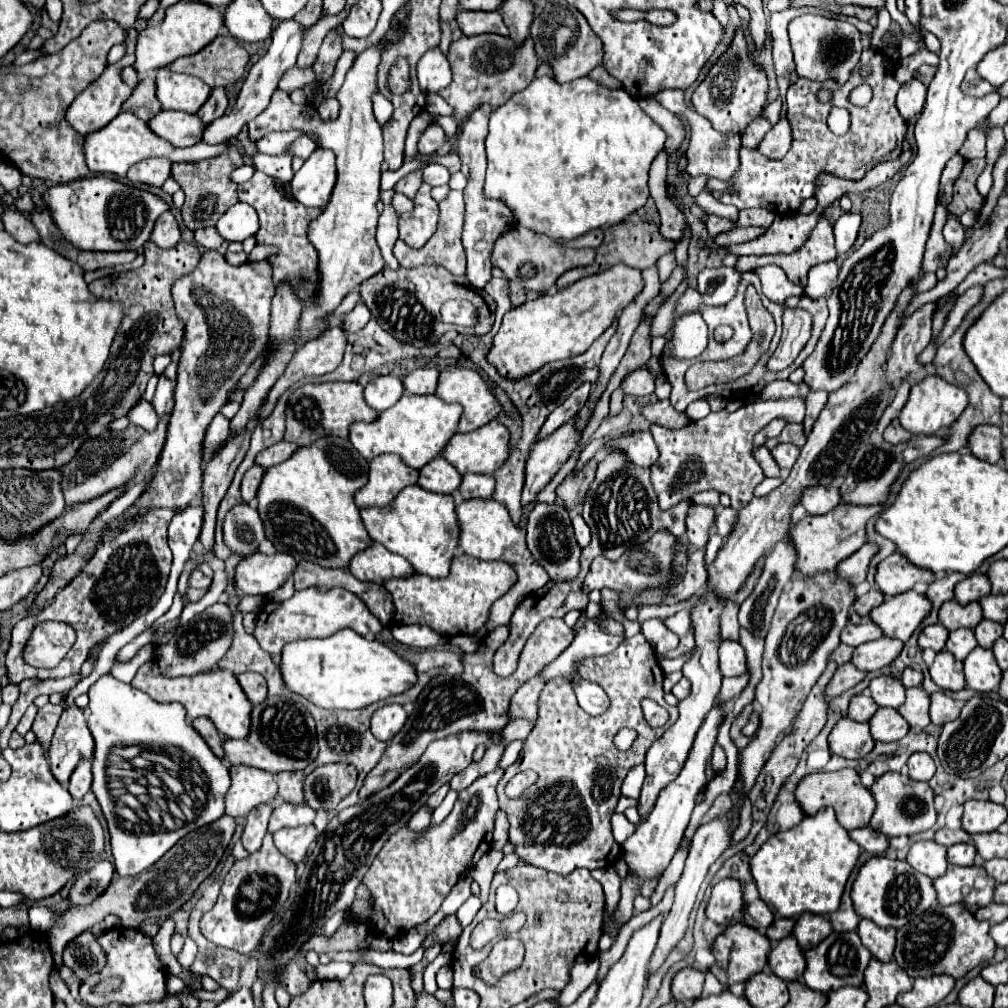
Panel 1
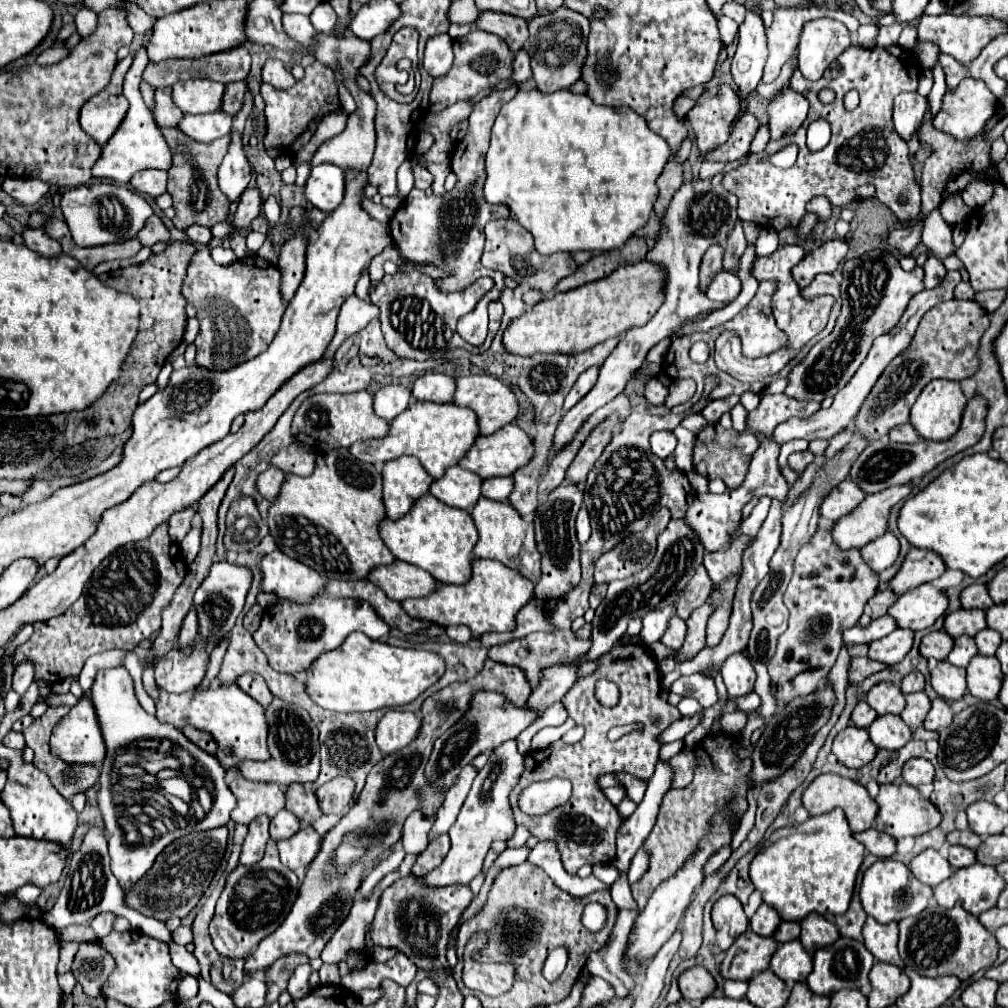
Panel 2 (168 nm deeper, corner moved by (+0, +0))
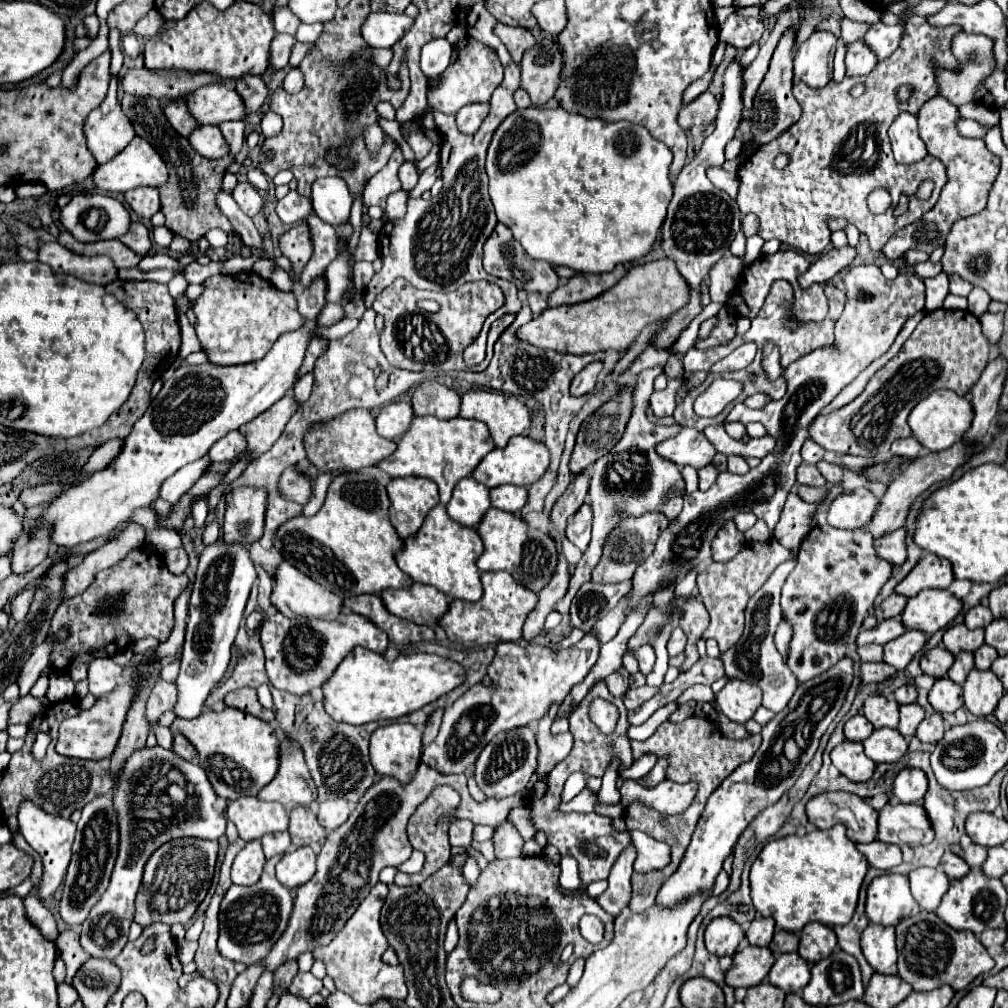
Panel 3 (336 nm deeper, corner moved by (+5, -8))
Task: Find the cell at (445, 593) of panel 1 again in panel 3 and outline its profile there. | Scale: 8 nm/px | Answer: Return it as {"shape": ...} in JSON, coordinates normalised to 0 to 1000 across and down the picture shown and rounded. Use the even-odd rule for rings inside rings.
{"shape":[[[479,567],[479,593],[473,597],[449,595],[443,609],[436,615],[443,633],[461,643],[475,643],[495,637],[517,635],[517,621],[523,609],[533,601],[533,589],[515,581],[503,567]]]}

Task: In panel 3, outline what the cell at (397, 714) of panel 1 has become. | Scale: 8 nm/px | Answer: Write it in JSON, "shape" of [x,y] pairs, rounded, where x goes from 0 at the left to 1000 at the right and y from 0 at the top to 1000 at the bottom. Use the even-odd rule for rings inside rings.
{"shape":[[[396,716],[374,722],[366,734],[366,750],[372,766],[404,778],[418,758],[418,728],[418,720]]]}

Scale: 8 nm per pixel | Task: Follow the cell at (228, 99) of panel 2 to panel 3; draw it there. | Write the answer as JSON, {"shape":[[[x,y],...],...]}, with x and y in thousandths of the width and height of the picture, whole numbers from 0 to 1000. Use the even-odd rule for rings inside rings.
{"shape":[[[241,75],[241,77],[237,77],[233,89],[241,95],[243,105],[245,105],[247,111],[255,111],[261,105],[265,93],[267,93],[267,87],[259,79],[259,75]]]}

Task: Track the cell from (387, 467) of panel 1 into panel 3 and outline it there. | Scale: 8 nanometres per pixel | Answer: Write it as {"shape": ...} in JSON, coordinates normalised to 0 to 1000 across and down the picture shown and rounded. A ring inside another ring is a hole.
{"shape":[[[390,474],[384,488],[388,494],[388,518],[400,536],[412,532],[424,508],[436,500],[434,480],[426,474]]]}

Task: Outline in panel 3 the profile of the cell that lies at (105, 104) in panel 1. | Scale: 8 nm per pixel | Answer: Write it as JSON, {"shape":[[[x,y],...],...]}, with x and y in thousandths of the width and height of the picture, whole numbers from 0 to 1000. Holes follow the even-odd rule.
{"shape":[[[110,77],[108,97],[104,97],[84,121],[88,149],[96,163],[104,163],[130,141],[130,135],[134,135],[134,129],[130,127],[130,121],[122,113],[116,99],[116,77]]]}

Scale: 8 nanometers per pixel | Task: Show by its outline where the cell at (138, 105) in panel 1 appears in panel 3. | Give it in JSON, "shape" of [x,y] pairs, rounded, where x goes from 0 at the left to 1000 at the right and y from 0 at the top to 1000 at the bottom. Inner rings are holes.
{"shape":[[[182,97],[172,99],[164,105],[164,115],[170,121],[170,125],[180,133],[180,135],[189,135],[189,131],[197,125],[197,121],[189,115],[188,111],[188,119],[186,119],[186,103],[182,101]]]}

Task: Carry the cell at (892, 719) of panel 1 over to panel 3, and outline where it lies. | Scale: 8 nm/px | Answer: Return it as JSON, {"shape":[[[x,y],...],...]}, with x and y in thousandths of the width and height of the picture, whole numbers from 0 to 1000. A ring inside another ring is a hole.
{"shape":[[[886,722],[866,724],[860,736],[856,736],[858,748],[868,756],[890,756],[900,746],[900,734]]]}

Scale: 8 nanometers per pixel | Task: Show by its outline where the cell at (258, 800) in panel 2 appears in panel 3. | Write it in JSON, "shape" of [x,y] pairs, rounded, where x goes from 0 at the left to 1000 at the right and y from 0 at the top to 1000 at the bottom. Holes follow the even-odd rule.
{"shape":[[[251,790],[227,796],[225,812],[235,819],[237,831],[243,835],[257,833],[267,825],[283,825],[287,817],[285,804],[277,796],[261,796]]]}

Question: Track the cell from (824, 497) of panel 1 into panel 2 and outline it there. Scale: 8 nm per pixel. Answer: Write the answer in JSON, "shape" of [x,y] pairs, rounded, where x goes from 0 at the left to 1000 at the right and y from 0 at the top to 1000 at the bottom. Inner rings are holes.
{"shape":[[[835,476],[815,496],[813,512],[817,512],[817,514],[827,518],[827,516],[839,512],[841,508],[845,508],[849,504],[849,500],[853,500],[857,496],[857,492],[859,490],[853,484],[849,484],[849,480],[845,476]]]}

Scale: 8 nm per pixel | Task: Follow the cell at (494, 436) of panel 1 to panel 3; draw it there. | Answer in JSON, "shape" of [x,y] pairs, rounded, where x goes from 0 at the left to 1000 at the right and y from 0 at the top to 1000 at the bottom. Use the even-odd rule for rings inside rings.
{"shape":[[[509,433],[509,437],[501,444],[491,444],[485,448],[479,458],[471,464],[469,474],[483,484],[493,484],[499,480],[513,480],[513,482],[527,482],[531,476],[539,472],[539,468],[545,464],[545,446],[539,438],[531,438],[525,433]]]}

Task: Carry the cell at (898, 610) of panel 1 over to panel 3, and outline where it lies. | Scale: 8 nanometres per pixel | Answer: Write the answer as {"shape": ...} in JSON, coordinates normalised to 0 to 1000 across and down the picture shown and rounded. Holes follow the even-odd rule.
{"shape":[[[914,585],[902,593],[896,605],[896,619],[900,625],[914,625],[920,631],[939,623],[953,607],[955,597],[941,585]]]}

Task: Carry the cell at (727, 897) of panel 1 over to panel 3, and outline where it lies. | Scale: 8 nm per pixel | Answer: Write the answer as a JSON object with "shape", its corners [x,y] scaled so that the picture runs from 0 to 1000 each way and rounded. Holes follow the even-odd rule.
{"shape":[[[709,911],[699,923],[699,938],[709,948],[727,948],[737,931],[737,923],[725,911]]]}

